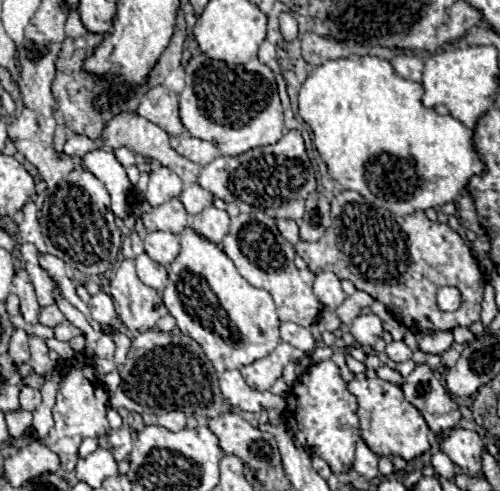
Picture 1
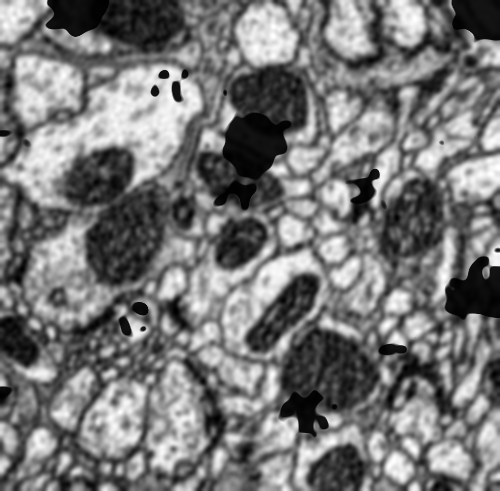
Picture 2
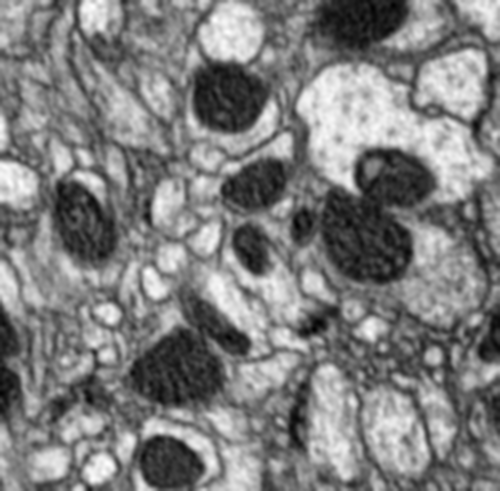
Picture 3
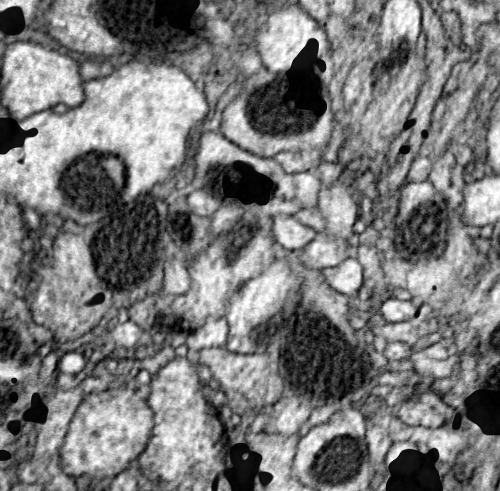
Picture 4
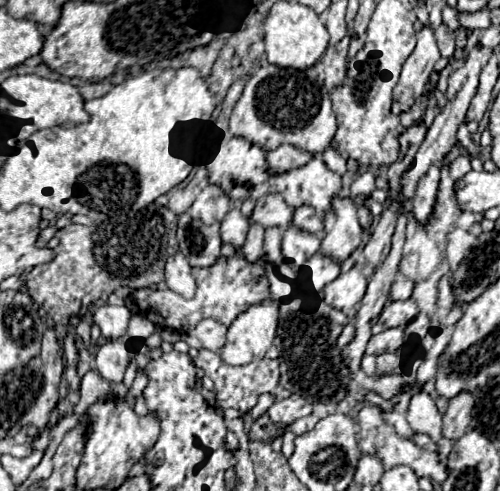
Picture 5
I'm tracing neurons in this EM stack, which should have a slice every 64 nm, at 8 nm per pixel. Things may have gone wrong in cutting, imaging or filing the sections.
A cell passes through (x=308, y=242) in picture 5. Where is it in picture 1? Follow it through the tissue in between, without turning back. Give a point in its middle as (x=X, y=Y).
(x=212, y=224)

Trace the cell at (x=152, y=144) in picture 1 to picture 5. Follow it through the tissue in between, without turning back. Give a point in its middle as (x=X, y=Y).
(x=417, y=68)

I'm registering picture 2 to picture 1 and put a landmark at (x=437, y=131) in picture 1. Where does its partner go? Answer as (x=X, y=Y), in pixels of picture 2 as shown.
(x=59, y=136)

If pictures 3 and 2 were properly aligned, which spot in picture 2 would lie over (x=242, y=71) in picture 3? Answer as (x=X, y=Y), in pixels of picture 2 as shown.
(x=259, y=75)

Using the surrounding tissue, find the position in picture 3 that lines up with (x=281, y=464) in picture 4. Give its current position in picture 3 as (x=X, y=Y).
(x=232, y=462)

